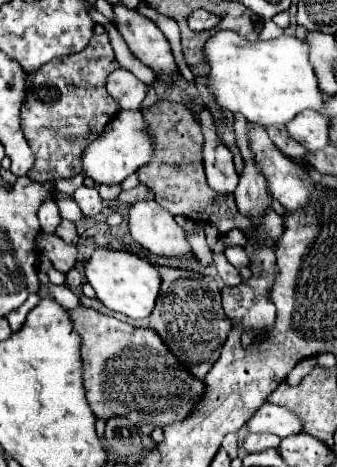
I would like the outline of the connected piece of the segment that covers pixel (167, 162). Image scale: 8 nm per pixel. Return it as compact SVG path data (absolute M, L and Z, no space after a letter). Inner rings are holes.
M161 99L155 105L141 109L141 113L147 125L147 135L153 137L155 147L151 163L143 165L137 171L137 177L141 185L153 191L155 201L171 215L183 215L199 223L215 223L221 233L227 233L231 229L241 229L243 233L249 233L249 219L245 219L237 211L235 199L217 197L207 185L201 159L201 125L193 117L193 113L189 113L189 109L185 109L181 103Z

